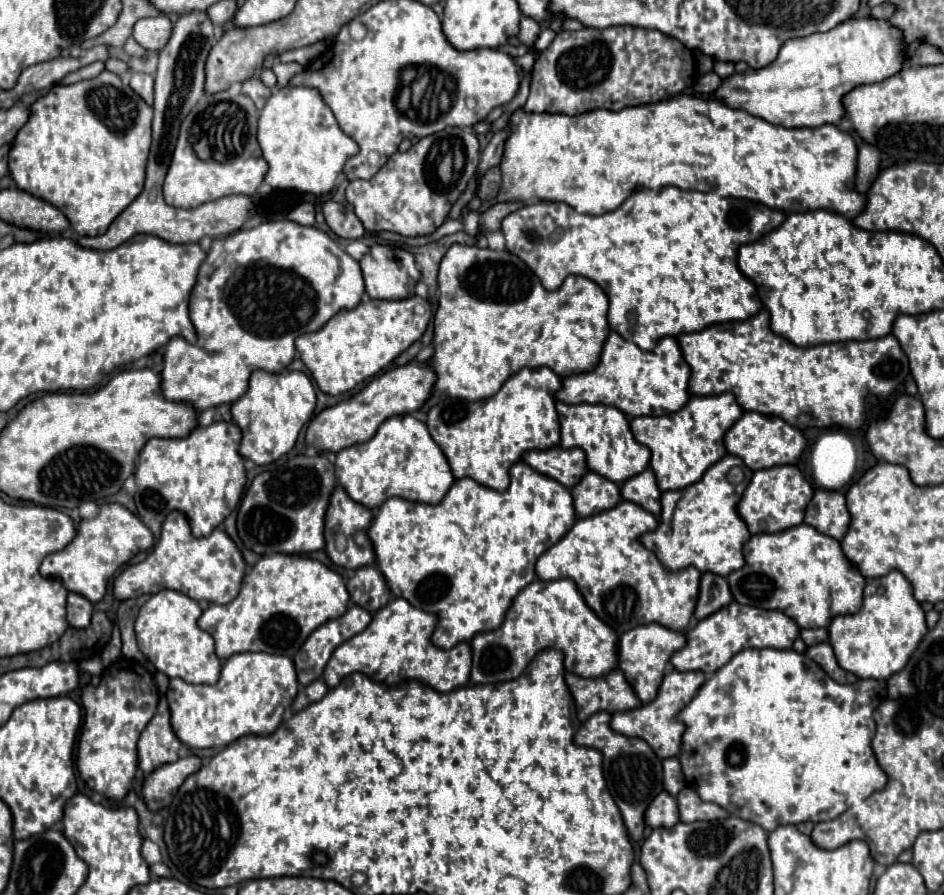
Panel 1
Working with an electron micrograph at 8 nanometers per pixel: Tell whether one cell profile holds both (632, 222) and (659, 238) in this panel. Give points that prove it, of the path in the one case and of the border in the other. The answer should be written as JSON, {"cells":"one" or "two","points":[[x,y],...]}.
{"cells":"one","points":[[633,232],[647,238]]}

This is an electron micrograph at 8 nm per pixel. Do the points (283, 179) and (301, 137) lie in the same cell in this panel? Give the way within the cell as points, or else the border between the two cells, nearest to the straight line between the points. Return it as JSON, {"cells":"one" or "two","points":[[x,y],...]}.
{"cells":"one","points":[[301,158]]}

